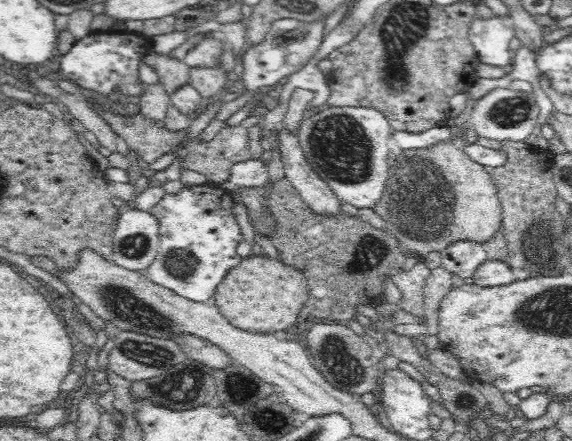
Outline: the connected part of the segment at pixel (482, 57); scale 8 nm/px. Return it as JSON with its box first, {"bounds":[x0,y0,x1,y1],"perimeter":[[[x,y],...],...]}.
{"bounds":[471,18,514,67],"perimeter":[[[501,18],[491,20],[473,20],[471,24],[471,43],[474,52],[474,62],[496,67],[510,64],[513,53],[509,45],[514,36],[514,30],[507,28]]]}

